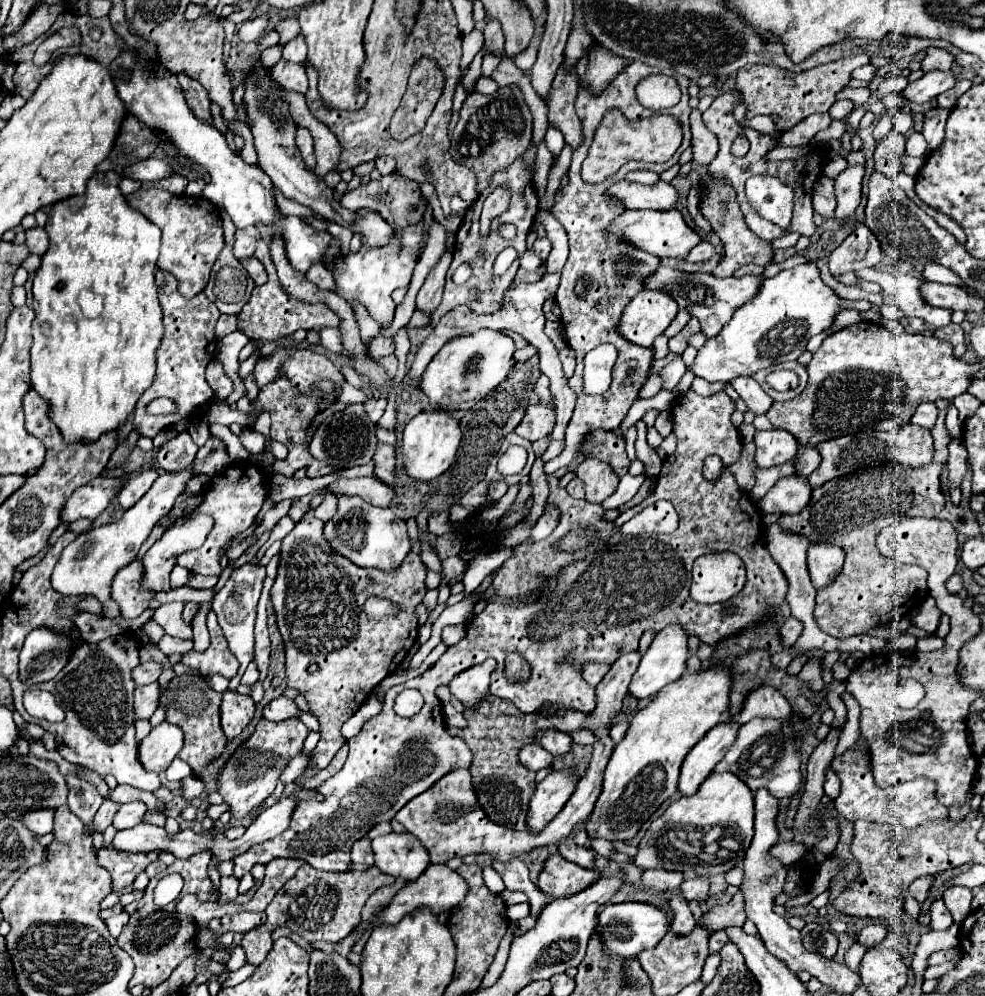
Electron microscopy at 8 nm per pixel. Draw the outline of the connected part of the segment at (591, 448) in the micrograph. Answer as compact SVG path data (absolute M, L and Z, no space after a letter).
M593 430L587 434L587 438L581 442L579 454L607 462L617 476L625 476L631 464L625 452L625 438L609 430Z

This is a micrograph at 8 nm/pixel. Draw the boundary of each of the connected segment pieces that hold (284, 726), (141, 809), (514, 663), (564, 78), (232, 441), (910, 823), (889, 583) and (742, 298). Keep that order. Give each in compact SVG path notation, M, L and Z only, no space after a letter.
M289 718L287 722L259 720L253 734L233 752L217 776L217 790L223 796L223 802L231 808L233 818L241 820L259 810L263 800L273 794L287 764L299 754L305 736L307 726L301 722L301 718Z
M127 802L119 808L119 812L115 814L113 818L113 824L117 826L117 830L127 830L127 828L133 828L137 826L139 822L143 822L143 816L147 812L147 804L145 802Z
M509 654L505 661L505 674L511 681L523 681L523 678L529 678L529 666L521 656Z
M563 62L553 80L553 90L549 94L547 106L549 106L549 124L557 126L563 132L565 142L571 144L571 148L577 148L583 140L581 122L573 108L577 88L579 88L579 78L575 78L575 68L565 68Z
M210 424L212 435L220 438L226 445L227 453L232 463L247 460L250 457L248 451L241 444L239 437L233 434L227 426L220 424Z
M863 738L841 756L833 758L831 768L841 780L841 792L835 800L835 808L837 812L843 812L843 818L847 818L849 822L863 818L869 822L887 822L893 826L913 828L927 822L927 816L939 816L939 812L943 810L943 806L935 798L935 784L929 780L913 780L907 782L907 786L893 786L887 790L877 788L871 776L869 746Z
M939 412L939 418L933 426L933 436L935 458L929 466L921 470L909 470L899 462L891 462L889 466L877 466L873 470L857 470L849 476L829 480L815 488L801 514L779 518L779 526L783 526L783 530L795 530L795 534L803 534L811 544L837 544L845 552L843 572L831 586L817 594L815 622L825 634L835 638L871 634L873 630L879 630L907 614L911 606L921 606L921 592L928 589L927 571L919 566L903 566L883 558L875 546L875 536L891 522L913 516L933 518L945 506L945 496L941 498L939 488L941 466L947 458L947 444L951 442L951 436L945 428L945 412Z
M659 266L657 272L647 280L645 288L663 288L667 290L679 304L681 310L687 310L691 316L695 316L701 322L701 330L707 338L713 338L715 334L719 334L721 326L725 326L735 310L739 310L739 306L743 306L745 302L749 302L751 298L755 298L757 290L763 284L763 276L741 276L741 278L717 278L713 274L689 274L689 272L681 272L681 270L673 270L673 268L663 268Z

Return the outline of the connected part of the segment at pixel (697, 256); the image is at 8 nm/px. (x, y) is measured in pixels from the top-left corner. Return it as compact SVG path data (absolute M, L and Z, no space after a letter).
M703 240L699 246L695 246L695 248L685 256L685 260L689 260L689 262L705 262L705 260L709 260L713 254L715 254L715 246L713 246L711 242Z

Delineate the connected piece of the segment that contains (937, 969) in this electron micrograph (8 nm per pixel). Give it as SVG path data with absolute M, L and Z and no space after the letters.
M941 964L941 966L929 966L924 972L924 979L940 979L947 970L955 968L957 964Z

